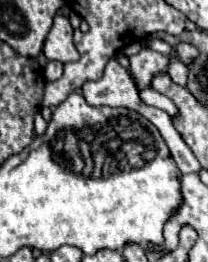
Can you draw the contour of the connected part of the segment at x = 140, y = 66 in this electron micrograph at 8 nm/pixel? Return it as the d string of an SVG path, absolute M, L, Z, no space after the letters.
M142 47L140 53L130 55L130 69L134 73L134 79L136 79L138 89L148 87L154 75L166 73L166 67L168 67L168 57L156 53L152 49Z

